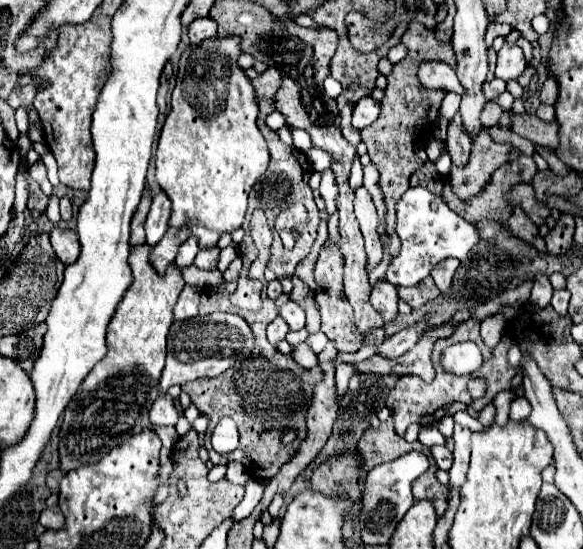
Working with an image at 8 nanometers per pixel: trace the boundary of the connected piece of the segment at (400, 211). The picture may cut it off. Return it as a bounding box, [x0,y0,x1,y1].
[387,187,481,287]

